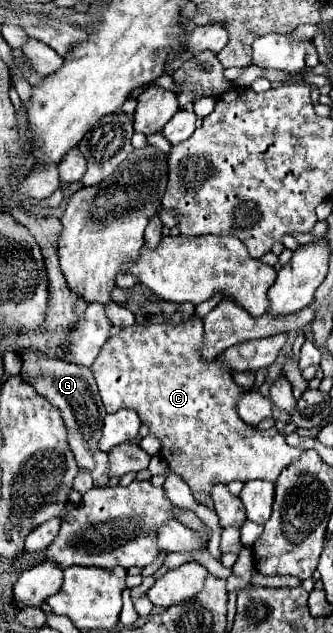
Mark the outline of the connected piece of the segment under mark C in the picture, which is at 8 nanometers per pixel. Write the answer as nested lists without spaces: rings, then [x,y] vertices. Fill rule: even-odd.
[[[191,317],[189,321],[183,321],[179,325],[161,323],[145,327],[125,327],[121,335],[115,335],[107,341],[107,345],[91,365],[105,411],[111,413],[125,407],[135,409],[141,417],[141,423],[149,427],[149,433],[153,433],[161,441],[161,457],[169,461],[171,471],[187,481],[191,491],[209,493],[215,483],[245,483],[251,479],[275,483],[281,469],[297,461],[303,455],[303,449],[287,447],[283,435],[275,427],[257,431],[239,417],[237,401],[245,391],[233,381],[233,375],[227,373],[227,369],[223,369],[217,359],[207,361],[201,357],[201,343],[203,321],[199,321],[199,317]]]

